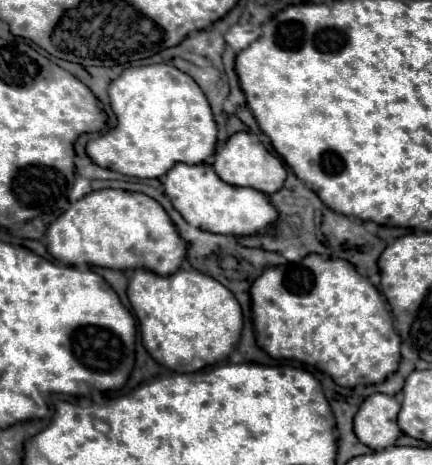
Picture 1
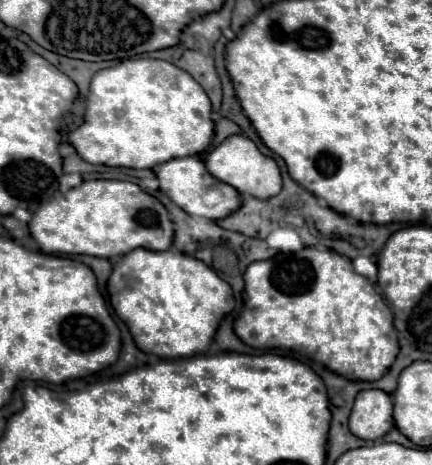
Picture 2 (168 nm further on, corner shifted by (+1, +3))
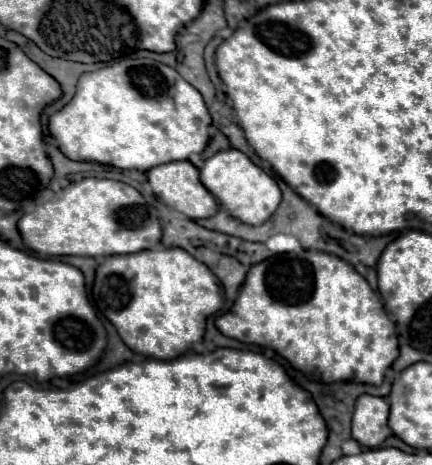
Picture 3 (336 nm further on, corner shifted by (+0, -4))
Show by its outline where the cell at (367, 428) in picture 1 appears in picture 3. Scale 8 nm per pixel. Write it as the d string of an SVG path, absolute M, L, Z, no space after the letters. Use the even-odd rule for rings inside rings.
M362 394L356 400L356 410L352 416L352 438L368 448L380 446L392 434L388 414L390 406L386 398Z

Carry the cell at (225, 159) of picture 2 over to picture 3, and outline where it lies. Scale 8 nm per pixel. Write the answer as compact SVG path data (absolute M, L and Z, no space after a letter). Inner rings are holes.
M236 148L220 150L212 158L208 158L200 168L200 180L208 188L208 192L212 192L212 196L220 202L220 206L224 206L234 218L246 224L266 222L282 200L282 192L276 180Z

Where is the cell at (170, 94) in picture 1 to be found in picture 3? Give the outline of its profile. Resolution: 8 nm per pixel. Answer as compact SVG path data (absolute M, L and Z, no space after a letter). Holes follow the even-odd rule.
M150 58L120 60L96 72L82 74L72 102L50 118L50 132L58 148L70 160L98 162L140 172L148 172L158 164L188 160L190 154L200 154L208 144L208 128L210 114L202 94L190 86L174 68Z

